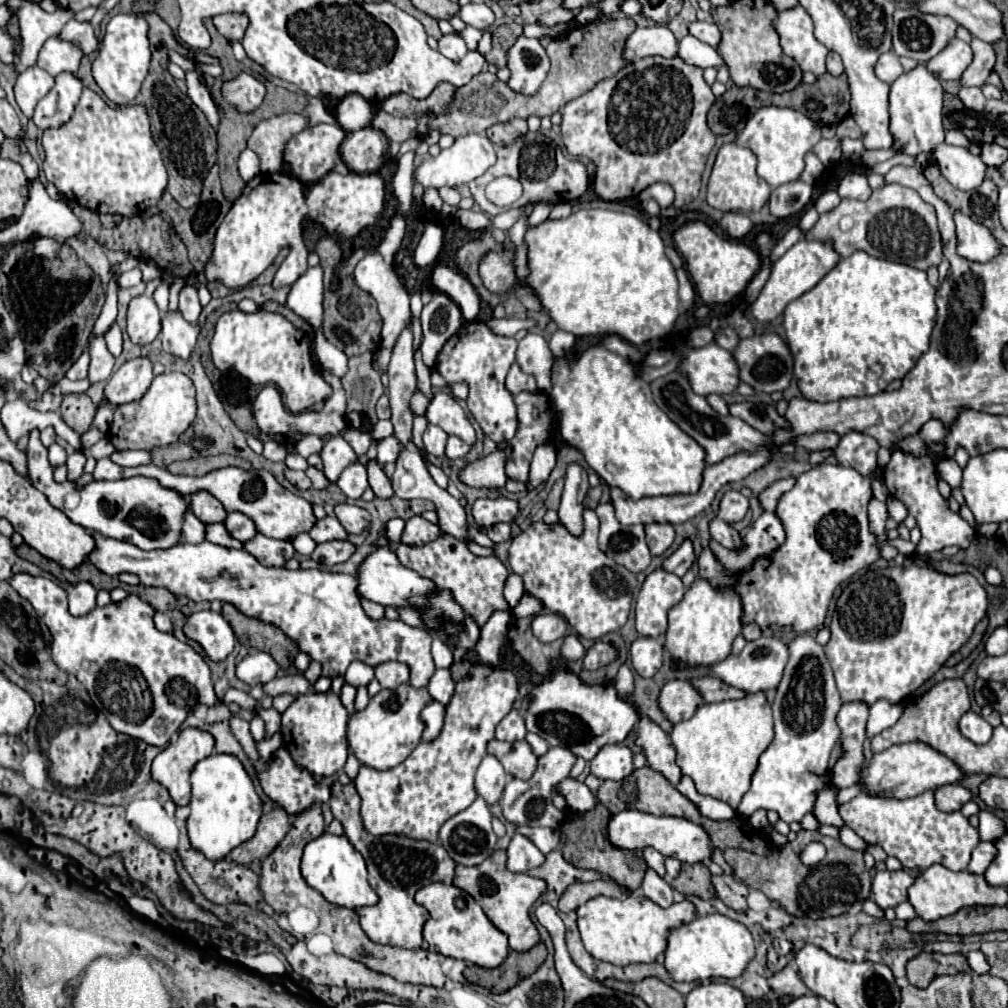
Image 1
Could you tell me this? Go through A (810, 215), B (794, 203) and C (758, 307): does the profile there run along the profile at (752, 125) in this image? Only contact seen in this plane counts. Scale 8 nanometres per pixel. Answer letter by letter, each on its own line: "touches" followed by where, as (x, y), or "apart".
A: apart
B: touches (786, 183)
C: apart

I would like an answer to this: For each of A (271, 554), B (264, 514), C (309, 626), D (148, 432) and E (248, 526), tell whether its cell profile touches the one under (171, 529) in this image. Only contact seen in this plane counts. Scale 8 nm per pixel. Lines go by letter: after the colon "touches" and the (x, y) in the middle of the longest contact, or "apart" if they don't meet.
A: apart
B: touches (145, 477)
C: touches (134, 543)
D: apart
E: apart

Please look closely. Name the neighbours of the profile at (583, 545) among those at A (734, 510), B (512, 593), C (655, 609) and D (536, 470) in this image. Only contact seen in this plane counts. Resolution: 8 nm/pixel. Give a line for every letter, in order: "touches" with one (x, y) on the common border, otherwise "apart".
A: apart
B: touches (521, 579)
C: touches (633, 598)
D: apart

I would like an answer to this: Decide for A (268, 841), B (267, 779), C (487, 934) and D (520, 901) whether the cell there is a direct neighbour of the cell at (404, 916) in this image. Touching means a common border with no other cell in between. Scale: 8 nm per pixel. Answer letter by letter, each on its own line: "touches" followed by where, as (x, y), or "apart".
A: apart
B: touches (330, 792)
C: touches (425, 907)
D: touches (454, 874)

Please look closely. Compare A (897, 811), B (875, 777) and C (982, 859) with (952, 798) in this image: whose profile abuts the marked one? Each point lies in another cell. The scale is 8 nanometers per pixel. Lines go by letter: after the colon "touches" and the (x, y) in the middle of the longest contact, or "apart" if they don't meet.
A: touches (939, 808)
B: touches (945, 785)
C: apart

